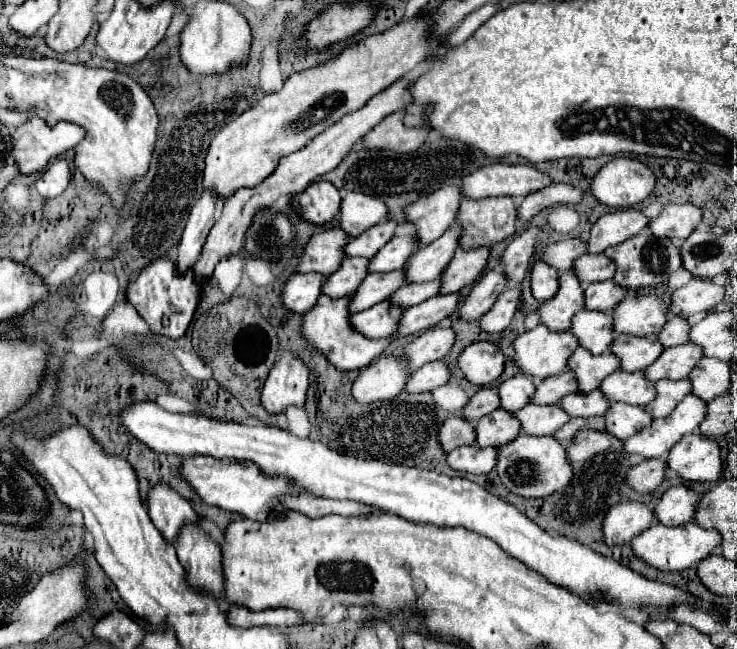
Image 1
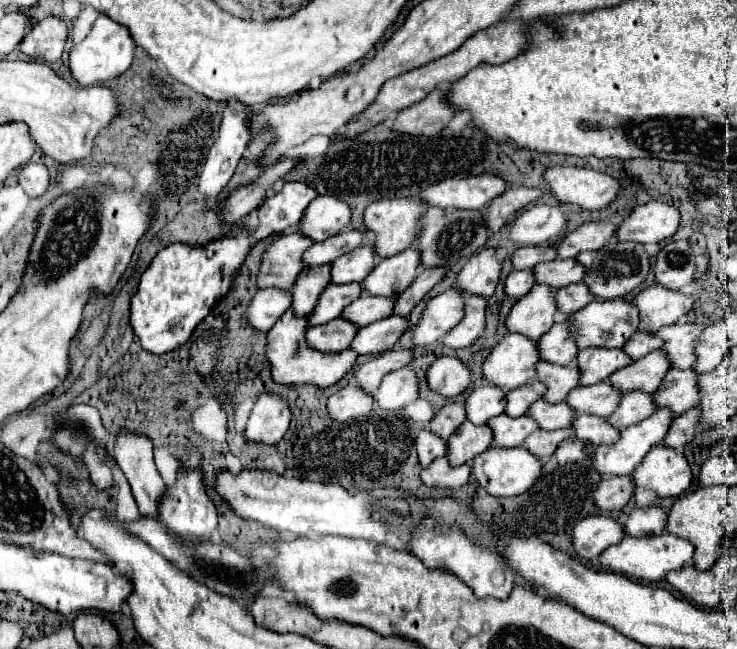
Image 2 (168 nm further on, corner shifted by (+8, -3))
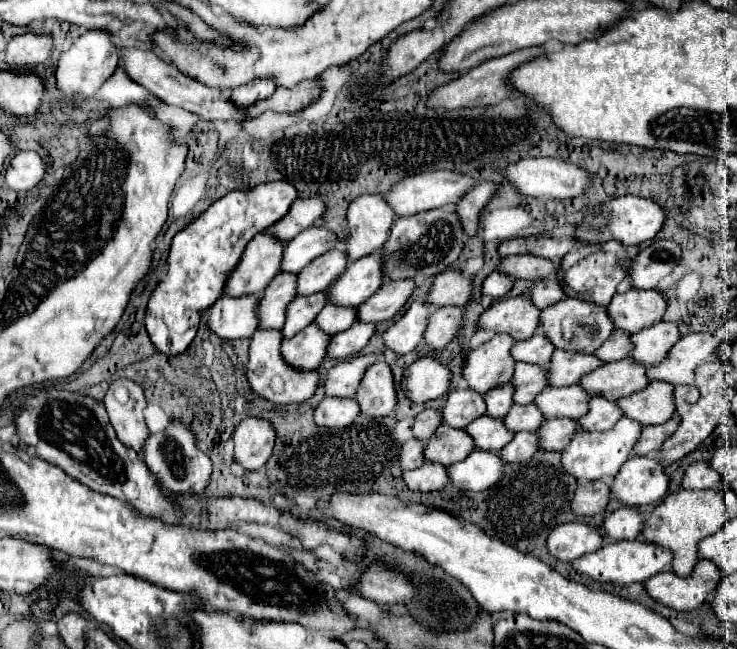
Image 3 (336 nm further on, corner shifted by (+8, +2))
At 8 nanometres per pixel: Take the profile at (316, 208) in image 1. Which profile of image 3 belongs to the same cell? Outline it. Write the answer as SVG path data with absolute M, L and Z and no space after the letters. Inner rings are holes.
M284 181L262 183L250 191L232 191L172 239L168 273L160 279L146 311L146 329L160 353L180 355L186 351L198 331L202 309L208 309L222 295L226 277L240 261L250 239L282 219L294 199L296 189Z

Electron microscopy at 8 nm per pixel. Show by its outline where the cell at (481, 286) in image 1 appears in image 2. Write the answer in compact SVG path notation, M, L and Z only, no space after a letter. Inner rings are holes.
M450 288L432 298L426 304L424 316L414 326L414 344L422 346L440 342L444 334L448 334L448 330L452 330L452 326L464 318L464 296L466 294L460 294L460 290Z

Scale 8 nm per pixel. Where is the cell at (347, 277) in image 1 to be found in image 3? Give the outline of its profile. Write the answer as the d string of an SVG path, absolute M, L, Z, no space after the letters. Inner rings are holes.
M278 273L258 301L258 329L282 329L286 305L296 297L296 275Z

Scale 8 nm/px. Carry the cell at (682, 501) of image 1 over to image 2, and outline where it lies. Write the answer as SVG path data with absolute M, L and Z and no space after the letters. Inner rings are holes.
M660 506L634 508L624 522L626 534L630 536L658 536L664 532L664 522L668 518L668 510Z

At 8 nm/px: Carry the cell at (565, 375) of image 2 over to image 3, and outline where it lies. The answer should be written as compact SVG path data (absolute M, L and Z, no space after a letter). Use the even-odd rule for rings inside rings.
M516 363L512 387L514 387L514 403L528 405L532 403L536 393L540 393L540 389L548 387L548 371L538 365Z

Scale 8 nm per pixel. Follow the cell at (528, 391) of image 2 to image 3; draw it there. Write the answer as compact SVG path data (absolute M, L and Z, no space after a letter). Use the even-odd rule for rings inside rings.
M510 383L506 385L498 385L496 389L490 389L486 395L484 395L484 403L486 403L486 415L488 417L494 417L494 419L504 419L508 409L512 407L512 395L514 395L514 389Z

